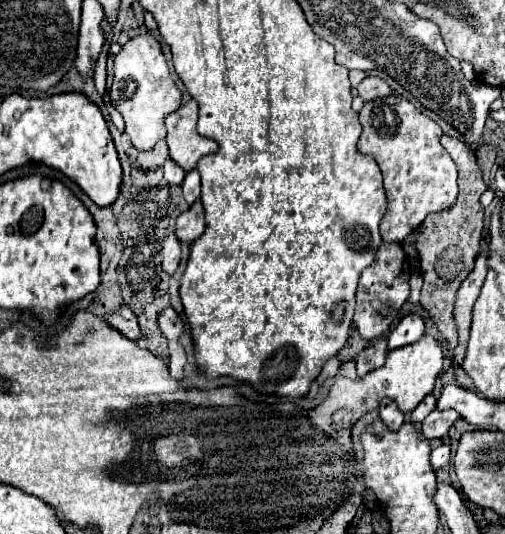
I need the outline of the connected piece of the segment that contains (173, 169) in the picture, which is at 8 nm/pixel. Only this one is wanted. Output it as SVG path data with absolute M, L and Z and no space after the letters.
M171 158L165 162L165 166L163 166L163 176L165 176L165 182L169 182L169 184L181 184L183 182L183 178L185 178L185 170L181 170L181 166L177 166Z

